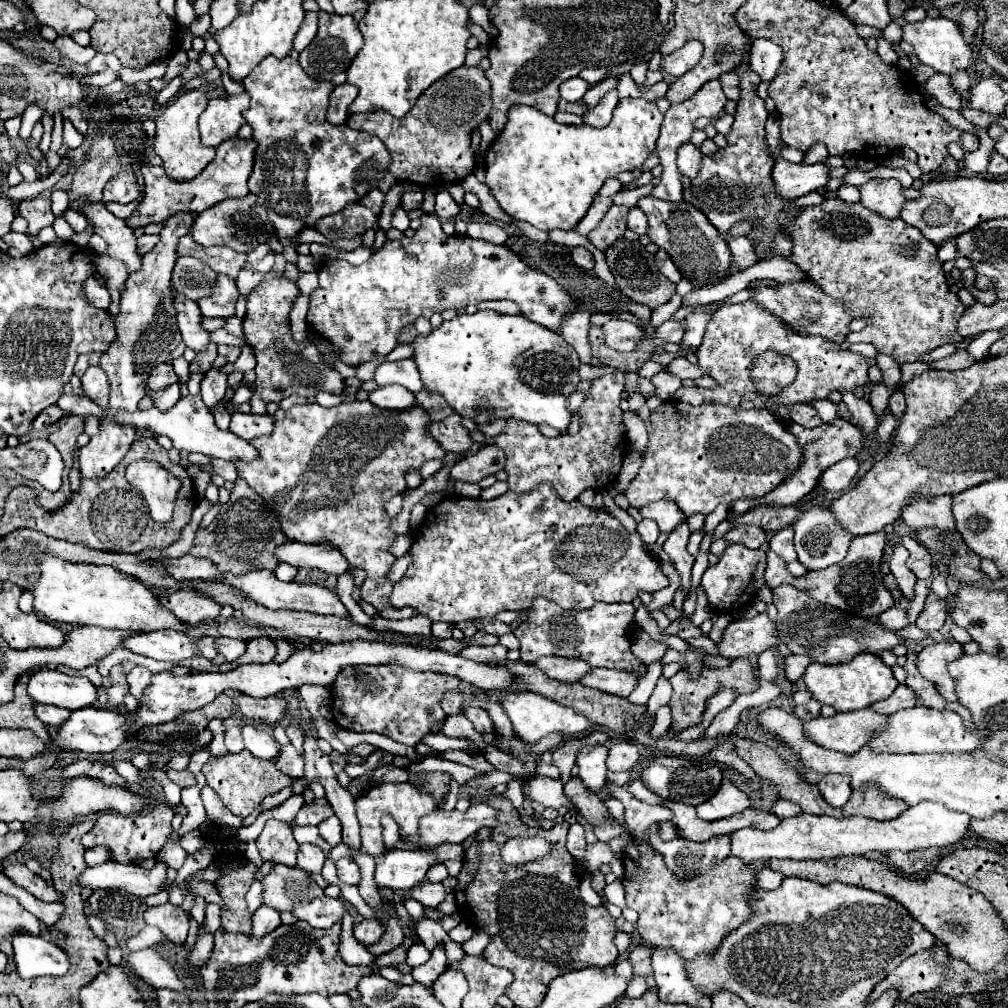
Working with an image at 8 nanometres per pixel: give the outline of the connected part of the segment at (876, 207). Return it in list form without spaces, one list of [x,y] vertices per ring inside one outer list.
[[[872,179],[860,187],[862,205],[884,215],[884,217],[898,217],[900,209],[906,203],[902,193],[902,183],[898,179]]]

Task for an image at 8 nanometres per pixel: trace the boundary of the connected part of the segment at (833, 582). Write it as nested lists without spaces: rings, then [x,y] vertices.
[[[884,531],[864,535],[864,537],[854,537],[844,561],[840,561],[832,567],[826,567],[822,571],[808,571],[804,577],[798,577],[798,579],[788,573],[786,563],[782,558],[778,557],[774,551],[768,551],[768,567],[766,567],[764,579],[770,589],[774,585],[780,585],[781,582],[790,583],[820,603],[826,603],[836,609],[850,611],[850,613],[856,613],[862,617],[872,617],[872,615],[878,615],[890,607],[894,607],[894,599],[892,599],[890,591],[882,585],[882,573],[880,573],[884,543],[886,543]]]

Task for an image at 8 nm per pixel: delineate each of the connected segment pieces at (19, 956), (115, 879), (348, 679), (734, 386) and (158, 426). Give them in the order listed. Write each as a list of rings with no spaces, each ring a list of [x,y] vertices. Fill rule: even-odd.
[[[16,935],[12,937],[16,969],[22,979],[34,979],[40,975],[64,975],[70,969],[68,955],[44,937]]]
[[[106,861],[94,867],[86,867],[80,873],[80,885],[90,889],[124,889],[132,895],[146,897],[158,893],[166,879],[166,865],[156,863],[152,871],[140,865],[122,865],[116,861]]]
[[[402,665],[344,667],[332,685],[332,717],[342,729],[350,729],[350,731],[358,731],[358,733],[374,731],[374,733],[382,733],[398,743],[416,745],[418,741],[422,741],[424,735],[430,733],[432,725],[442,723],[446,719],[446,713],[440,703],[444,699],[444,693],[456,689],[458,685],[460,685],[458,677],[434,673],[434,671],[414,671],[414,669],[404,671]]]
[[[744,301],[738,305],[728,305],[718,309],[706,325],[704,341],[698,347],[698,365],[708,371],[716,381],[718,387],[713,389],[680,387],[674,393],[674,399],[688,405],[702,405],[702,403],[722,403],[736,409],[752,409],[752,407],[772,407],[772,405],[790,405],[790,403],[808,403],[812,399],[826,399],[832,389],[854,389],[858,385],[866,385],[868,377],[866,371],[874,365],[874,359],[868,359],[860,353],[844,349],[838,343],[824,341],[822,337],[808,337],[798,335],[786,329],[776,317],[764,309],[760,309],[754,301]],[[768,349],[776,353],[784,353],[796,361],[798,373],[796,381],[784,389],[782,395],[764,397],[764,393],[756,393],[756,385],[752,385],[752,361],[766,353]]]
[[[200,395],[198,397],[184,397],[180,399],[172,409],[168,411],[160,411],[156,407],[152,409],[138,409],[138,411],[120,411],[120,413],[114,413],[114,421],[120,423],[120,425],[132,425],[134,429],[138,431],[152,431],[152,433],[158,433],[158,435],[166,435],[172,439],[174,447],[178,451],[198,451],[202,455],[208,455],[208,457],[220,457],[220,459],[226,459],[226,461],[236,461],[236,459],[254,459],[258,457],[256,449],[246,441],[246,439],[240,439],[236,437],[234,433],[230,431],[220,431],[216,425],[214,425],[214,417],[212,413],[208,411],[208,407],[202,403]]]

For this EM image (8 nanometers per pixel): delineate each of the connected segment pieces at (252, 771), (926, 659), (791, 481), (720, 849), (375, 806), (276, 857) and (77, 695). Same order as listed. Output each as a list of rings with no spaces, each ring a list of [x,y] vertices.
[[[242,751],[236,755],[224,755],[224,757],[212,757],[208,759],[202,768],[202,773],[206,777],[206,783],[218,793],[218,797],[222,799],[224,807],[238,815],[238,817],[248,817],[252,811],[256,811],[262,803],[262,799],[266,795],[272,795],[284,787],[292,787],[294,779],[286,777],[284,773],[280,773],[274,767],[274,761],[264,761],[264,759],[256,759],[252,757],[252,753]]]
[[[944,641],[936,645],[928,645],[918,653],[918,669],[920,673],[932,681],[938,693],[946,701],[956,701],[954,681],[948,675],[948,663],[962,655],[962,645],[956,641]]]
[[[836,419],[832,425],[820,425],[816,429],[804,429],[804,427],[796,425],[796,423],[790,423],[788,429],[804,445],[804,463],[802,463],[802,467],[792,477],[788,477],[778,489],[768,493],[766,497],[760,497],[760,499],[754,499],[754,501],[748,501],[748,499],[736,501],[732,505],[730,515],[742,515],[742,513],[746,513],[748,509],[752,509],[756,505],[792,505],[792,503],[798,503],[804,495],[808,495],[816,487],[816,483],[818,483],[820,475],[824,473],[824,469],[828,469],[830,465],[838,463],[840,459],[854,457],[854,455],[858,455],[862,451],[862,433],[852,423],[848,423],[844,419]]]
[[[656,825],[648,829],[648,835],[650,835],[650,845],[662,853],[668,869],[680,881],[706,873],[706,869],[712,869],[730,855],[728,835],[712,837],[710,841],[704,843],[690,843],[682,839],[672,839],[670,843],[664,843],[656,835]]]
[[[376,783],[372,785],[368,791],[364,791],[358,799],[356,799],[356,813],[358,813],[358,821],[362,827],[362,845],[360,845],[360,853],[372,855],[372,857],[380,857],[386,849],[382,843],[382,815],[392,815],[394,821],[400,825],[400,833],[404,837],[416,837],[418,833],[418,823],[420,817],[436,811],[436,799],[428,793],[422,793],[418,787],[414,787],[412,783]]]
[[[270,819],[258,837],[258,849],[264,861],[282,863],[288,867],[296,865],[296,849],[298,843],[292,837],[292,829],[288,823]]]
[[[56,669],[34,671],[28,683],[28,695],[36,703],[64,707],[68,711],[88,707],[96,701],[96,687],[86,677],[72,677]]]

